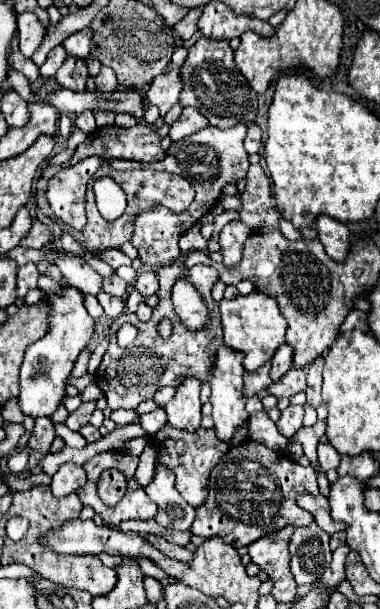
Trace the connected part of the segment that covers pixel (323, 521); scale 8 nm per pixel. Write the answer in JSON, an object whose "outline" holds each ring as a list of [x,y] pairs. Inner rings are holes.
{"outline":[[[302,494],[302,496],[298,496],[298,506],[304,508],[304,510],[308,510],[308,512],[314,516],[314,522],[316,522],[326,534],[330,534],[330,536],[332,536],[334,532],[346,528],[342,522],[332,520],[332,516],[330,516],[330,504],[328,504],[328,500],[326,500],[322,494],[318,494],[318,496]]]}

